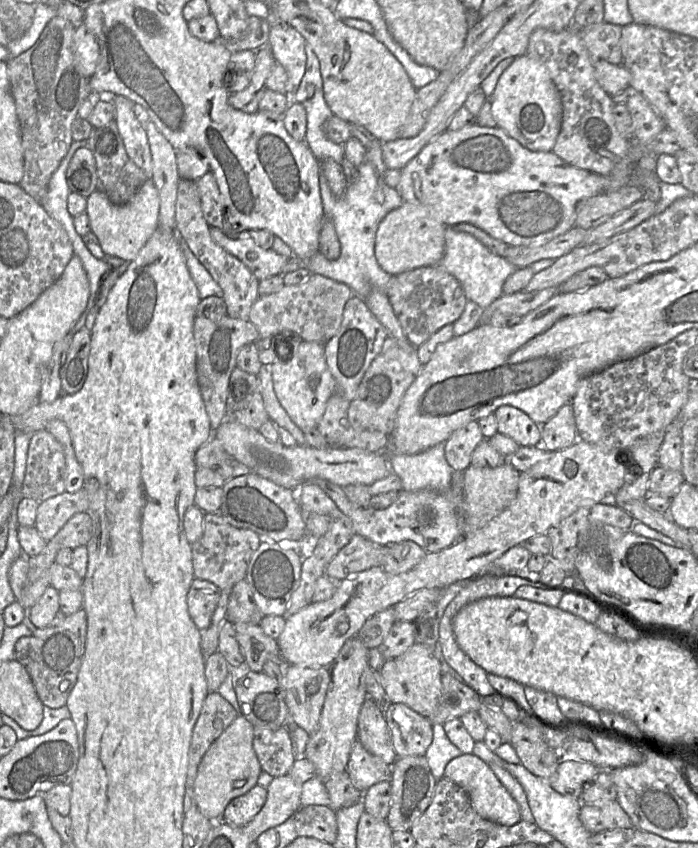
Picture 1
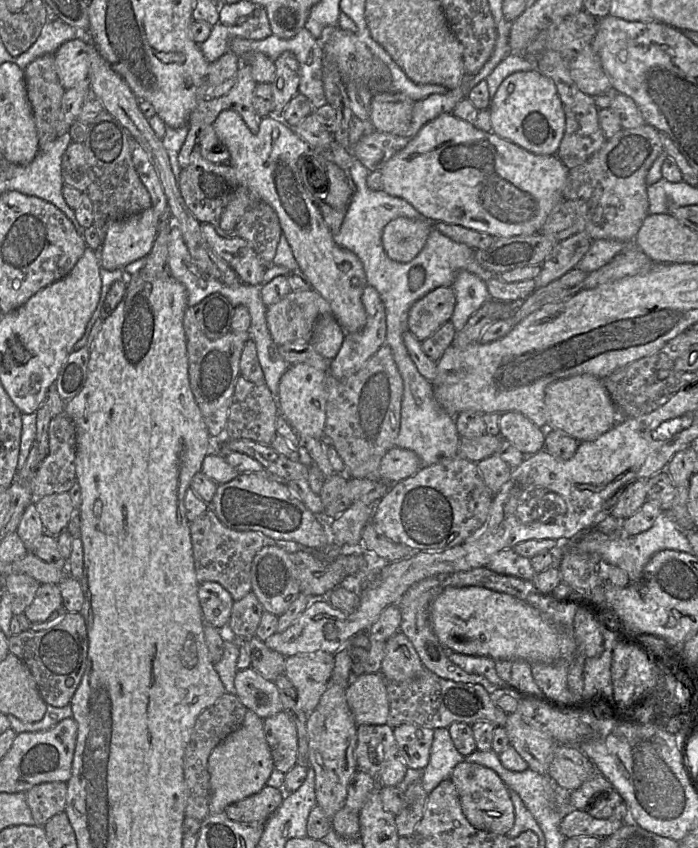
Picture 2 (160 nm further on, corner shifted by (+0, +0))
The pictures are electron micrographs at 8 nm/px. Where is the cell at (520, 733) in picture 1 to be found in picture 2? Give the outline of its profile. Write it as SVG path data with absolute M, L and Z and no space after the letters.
M559 745L553 753L547 776L568 791L578 789L595 773L595 766L578 746Z

